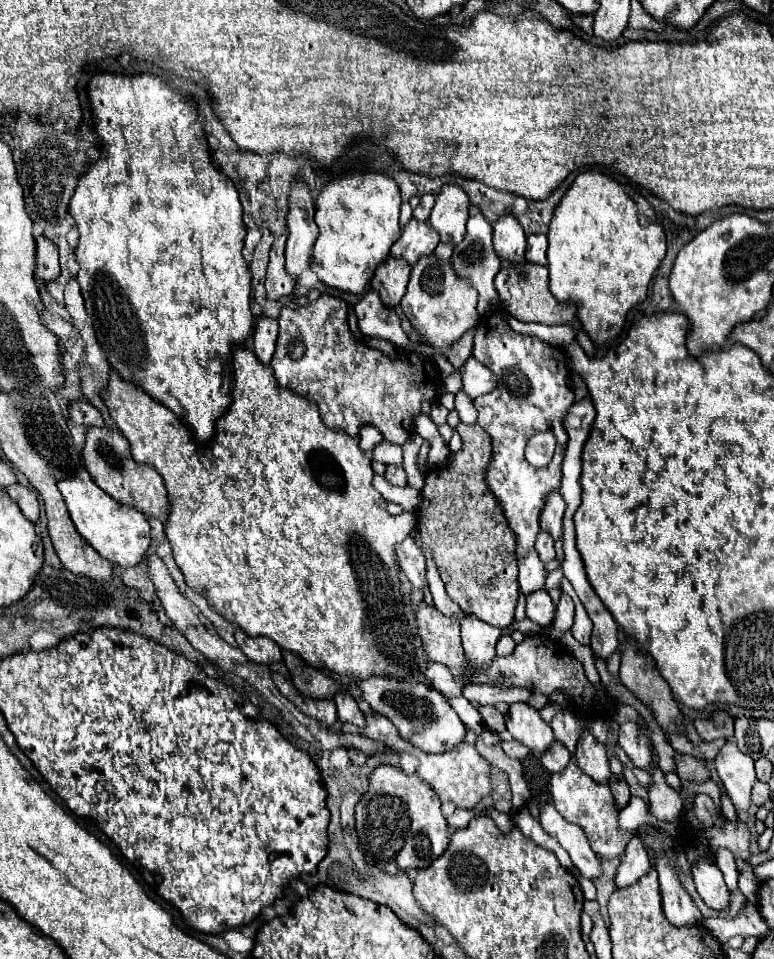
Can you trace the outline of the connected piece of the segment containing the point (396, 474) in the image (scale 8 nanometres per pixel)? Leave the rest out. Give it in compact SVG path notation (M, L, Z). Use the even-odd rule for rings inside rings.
M386 467L386 473L384 473L384 479L396 487L406 487L406 473L402 467Z

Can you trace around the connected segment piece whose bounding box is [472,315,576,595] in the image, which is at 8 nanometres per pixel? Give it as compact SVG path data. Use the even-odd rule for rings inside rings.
M488 315L482 317L480 325L476 327L476 337L474 337L474 359L480 361L482 365L486 365L496 377L498 377L498 385L494 391L480 395L474 399L474 405L478 409L478 425L490 435L492 439L492 457L484 475L484 483L488 485L490 493L498 499L498 503L504 509L504 515L508 519L508 525L512 529L512 533L516 535L516 559L518 559L518 583L524 595L538 591L544 587L544 577L546 577L546 569L540 563L534 543L536 537L540 533L540 513L546 505L546 499L550 493L560 491L560 481L562 481L562 461L564 461L564 453L566 453L566 443L568 443L568 433L564 429L564 417L570 409L570 405L576 401L570 383L570 369L568 369L568 357L564 351L554 349L552 345L536 339L536 337L526 337L526 335L518 335L512 329L508 329L508 323L504 321L502 315ZM538 429L548 429L556 435L556 453L554 459L548 467L532 467L528 465L528 461L524 459L524 447L528 443L528 439L532 435L538 433Z

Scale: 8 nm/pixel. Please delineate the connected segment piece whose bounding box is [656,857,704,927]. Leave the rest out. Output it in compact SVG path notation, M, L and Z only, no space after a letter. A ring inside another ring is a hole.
M666 857L656 861L656 871L660 875L660 895L662 895L662 909L674 927L694 927L702 925L704 917L694 905L692 897L684 891L682 883L678 881L676 869L668 863Z

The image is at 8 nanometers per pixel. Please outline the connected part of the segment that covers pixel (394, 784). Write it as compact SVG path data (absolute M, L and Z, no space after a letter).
M380 765L370 775L370 787L356 805L356 833L364 849L364 861L390 875L410 869L426 869L448 843L448 823L440 811L440 797L418 775L406 775L392 765Z

